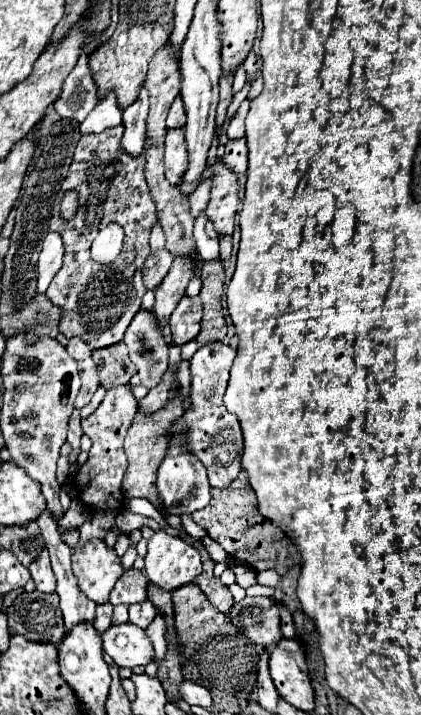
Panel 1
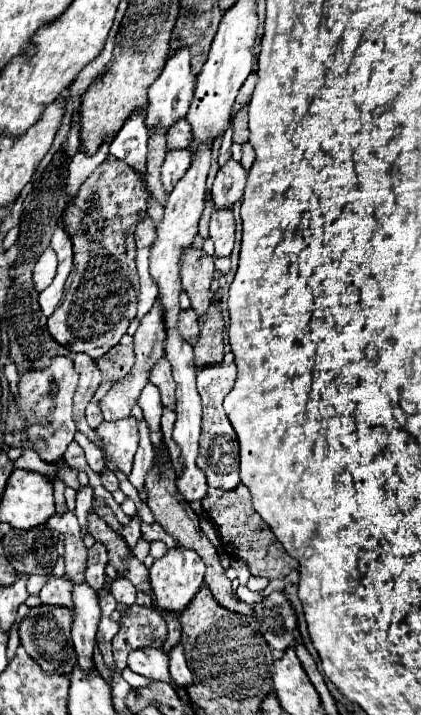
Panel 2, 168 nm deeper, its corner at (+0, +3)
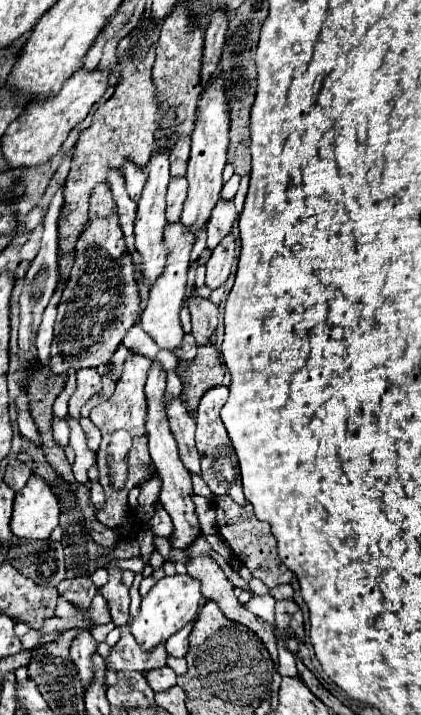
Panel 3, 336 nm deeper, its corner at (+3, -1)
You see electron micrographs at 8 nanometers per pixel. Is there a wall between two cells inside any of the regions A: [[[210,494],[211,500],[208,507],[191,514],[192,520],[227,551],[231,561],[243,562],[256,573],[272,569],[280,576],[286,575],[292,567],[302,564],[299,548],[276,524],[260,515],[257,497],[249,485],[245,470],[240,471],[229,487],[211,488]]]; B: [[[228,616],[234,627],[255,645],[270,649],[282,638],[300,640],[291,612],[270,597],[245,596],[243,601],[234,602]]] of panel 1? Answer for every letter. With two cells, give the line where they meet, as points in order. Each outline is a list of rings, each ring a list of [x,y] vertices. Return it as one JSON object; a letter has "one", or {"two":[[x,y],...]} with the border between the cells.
{"A":"one","B":{"two":[[278,604],[280,628],[284,637]]}}

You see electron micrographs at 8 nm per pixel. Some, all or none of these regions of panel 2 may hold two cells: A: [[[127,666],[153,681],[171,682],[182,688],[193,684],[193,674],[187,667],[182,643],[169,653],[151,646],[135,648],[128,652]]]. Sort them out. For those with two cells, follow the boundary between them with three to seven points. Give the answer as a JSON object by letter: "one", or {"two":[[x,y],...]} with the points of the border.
{"A":{"two":[[168,653],[168,672],[171,681]]}}

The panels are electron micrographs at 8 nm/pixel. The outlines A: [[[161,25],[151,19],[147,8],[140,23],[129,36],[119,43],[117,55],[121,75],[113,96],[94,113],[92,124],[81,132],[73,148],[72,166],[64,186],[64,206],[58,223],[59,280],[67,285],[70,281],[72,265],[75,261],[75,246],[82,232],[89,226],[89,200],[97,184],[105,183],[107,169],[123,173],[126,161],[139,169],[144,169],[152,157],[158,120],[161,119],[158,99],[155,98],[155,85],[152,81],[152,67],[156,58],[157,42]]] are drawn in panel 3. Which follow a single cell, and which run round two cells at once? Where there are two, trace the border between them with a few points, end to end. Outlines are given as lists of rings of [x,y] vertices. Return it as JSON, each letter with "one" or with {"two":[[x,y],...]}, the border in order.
{"A":"one"}

